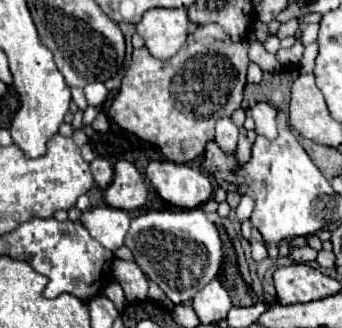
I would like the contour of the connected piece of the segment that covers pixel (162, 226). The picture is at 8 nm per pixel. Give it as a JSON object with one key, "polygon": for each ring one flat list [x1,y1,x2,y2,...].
{"polygon":[[201,208,193,210,157,210,147,212,131,220,129,232,125,236,125,246,133,252,133,258,137,266,147,274,151,282,155,282,173,304,183,304,195,296,197,290,207,286,219,272,221,266,221,238,213,222,207,220,205,212]]}

